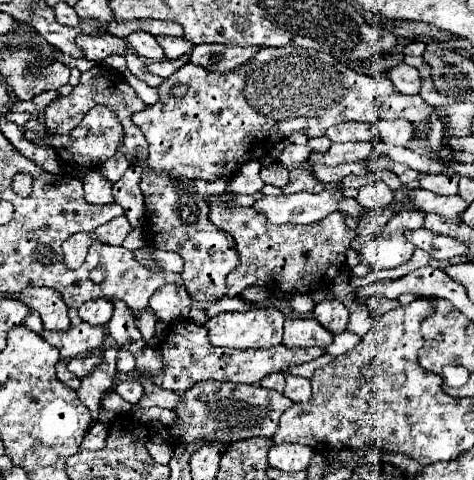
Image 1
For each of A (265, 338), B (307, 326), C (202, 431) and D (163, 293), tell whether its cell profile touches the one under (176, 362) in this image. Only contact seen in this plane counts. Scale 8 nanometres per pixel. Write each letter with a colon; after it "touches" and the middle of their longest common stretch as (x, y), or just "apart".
A: touches (235, 348)
B: touches (303, 347)
C: touches (219, 382)
D: touches (177, 321)

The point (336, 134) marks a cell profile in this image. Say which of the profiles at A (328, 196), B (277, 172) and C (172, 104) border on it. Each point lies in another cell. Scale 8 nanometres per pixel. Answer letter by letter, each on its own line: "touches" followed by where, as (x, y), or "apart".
A: apart
B: apart
C: touches (349, 121)

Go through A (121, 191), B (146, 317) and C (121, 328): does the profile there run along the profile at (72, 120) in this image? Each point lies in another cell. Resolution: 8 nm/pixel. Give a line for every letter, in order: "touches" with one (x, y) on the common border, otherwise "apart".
A: apart
B: apart
C: apart

